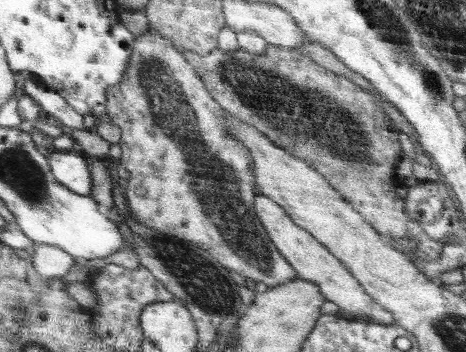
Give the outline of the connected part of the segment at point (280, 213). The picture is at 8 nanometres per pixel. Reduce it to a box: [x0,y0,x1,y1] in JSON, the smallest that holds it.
[257,195,396,324]

